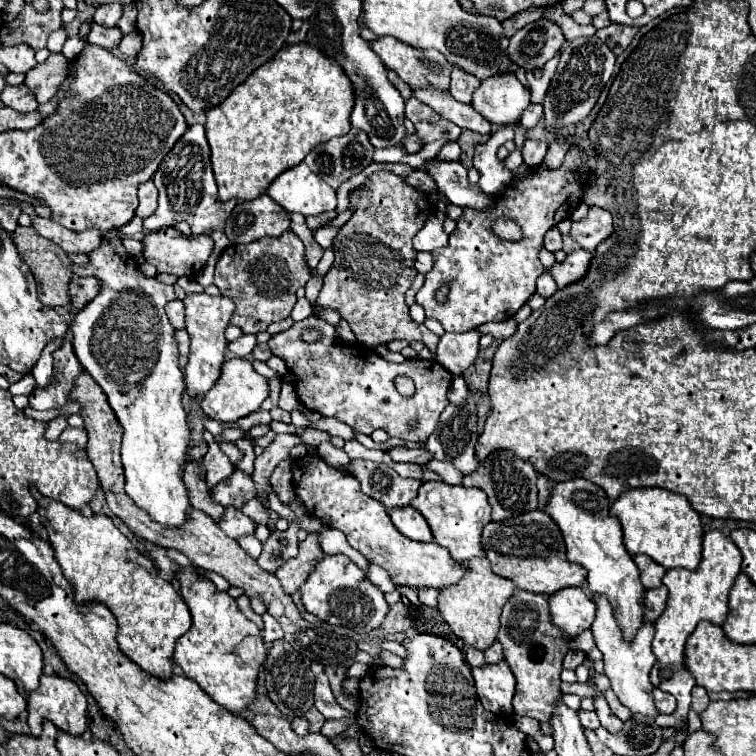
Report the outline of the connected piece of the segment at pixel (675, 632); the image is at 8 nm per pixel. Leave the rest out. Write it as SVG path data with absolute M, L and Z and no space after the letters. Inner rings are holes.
M708 530L702 536L702 560L696 570L688 572L684 568L672 568L666 570L662 576L662 584L668 588L668 604L662 616L656 620L656 634L652 640L652 652L656 660L660 662L660 668L672 664L674 666L674 676L670 680L660 682L660 690L670 692L678 700L678 708L670 716L660 716L658 724L660 726L676 726L676 732L682 732L686 728L686 716L690 710L690 692L696 686L694 678L684 666L684 644L688 636L694 632L696 624L702 620L708 620L712 624L722 624L726 614L728 614L728 592L732 588L732 582L740 574L740 564L742 556L736 544L724 536L720 530Z

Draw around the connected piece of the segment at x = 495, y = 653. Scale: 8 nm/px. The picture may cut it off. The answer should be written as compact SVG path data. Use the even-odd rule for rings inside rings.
M494 642L490 648L486 648L486 650L484 650L484 658L486 658L486 662L490 662L490 664L500 662L500 660L502 660L502 646L500 646L500 642Z

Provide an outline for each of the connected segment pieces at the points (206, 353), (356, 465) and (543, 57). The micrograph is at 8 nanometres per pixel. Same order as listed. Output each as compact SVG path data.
M206 292L186 294L182 302L186 308L186 332L190 334L190 340L192 340L188 364L184 370L184 382L190 396L198 396L198 394L206 394L220 378L220 366L224 362L224 352L228 346L224 338L224 330L232 318L234 302L226 296L208 296Z
M350 460L346 470L360 482L366 496L380 500L388 510L410 504L422 484L420 480L398 476L386 464L376 464L368 460Z
M538 20L534 24L524 26L510 38L508 56L528 74L542 68L548 60L552 60L564 44L564 34L560 26L552 20Z

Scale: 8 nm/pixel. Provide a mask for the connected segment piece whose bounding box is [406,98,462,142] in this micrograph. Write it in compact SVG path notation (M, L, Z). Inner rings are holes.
M410 98L406 102L406 118L412 120L412 124L416 128L416 134L424 142L432 142L432 140L450 142L450 140L458 140L458 136L462 132L454 122L444 120L434 110L430 110L430 106L418 102L416 98Z

